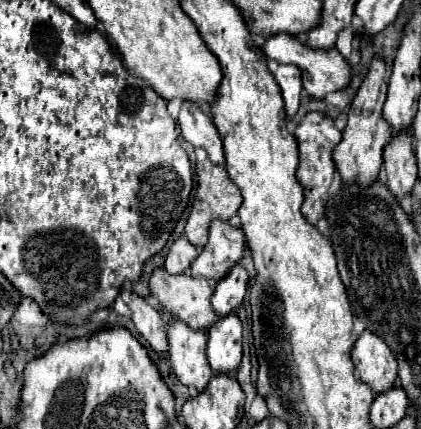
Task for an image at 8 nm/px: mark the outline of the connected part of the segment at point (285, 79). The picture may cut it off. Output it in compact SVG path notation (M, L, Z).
M280 65L274 73L280 89L282 89L282 97L284 97L284 107L286 107L286 115L294 117L296 111L300 109L300 91L302 91L302 75L300 69L294 65Z

